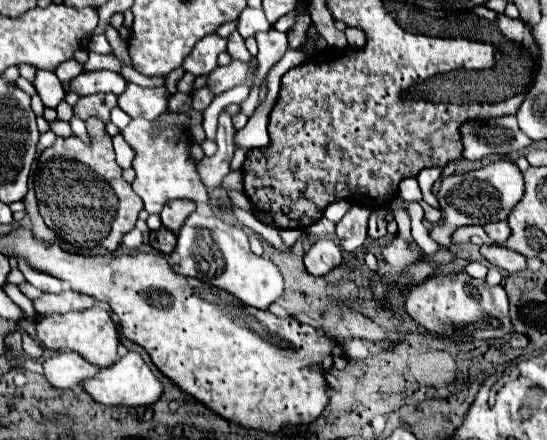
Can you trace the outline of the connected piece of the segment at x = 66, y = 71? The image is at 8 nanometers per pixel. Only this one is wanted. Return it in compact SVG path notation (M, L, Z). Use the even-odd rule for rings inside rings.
M68 60L68 62L64 62L64 64L60 64L58 68L56 68L56 76L60 78L60 82L62 84L68 84L70 80L74 80L78 74L82 74L84 72L84 66L82 64L78 64L76 60Z

